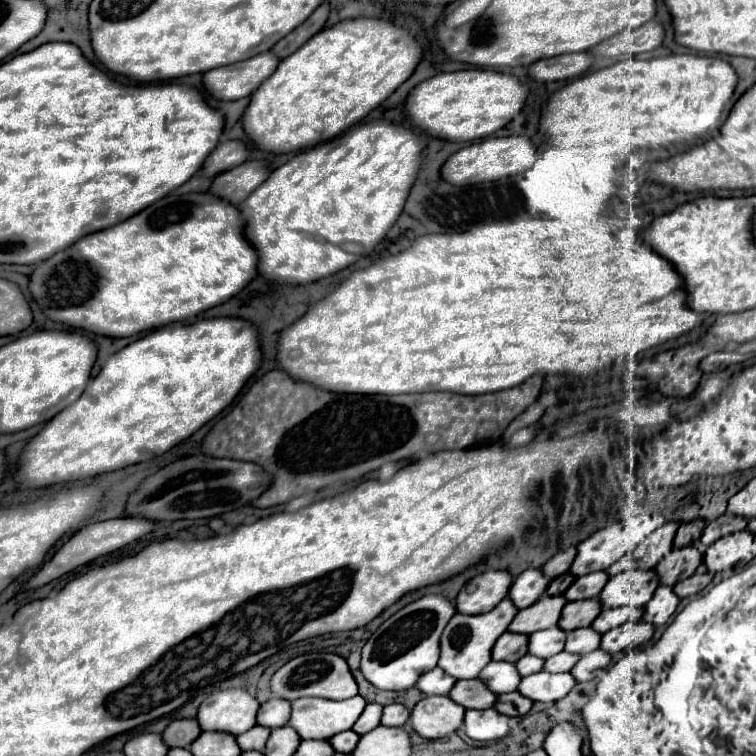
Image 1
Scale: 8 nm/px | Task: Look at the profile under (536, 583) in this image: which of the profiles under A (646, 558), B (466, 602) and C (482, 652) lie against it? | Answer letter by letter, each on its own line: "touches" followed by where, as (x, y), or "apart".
A: apart
B: touches (509, 587)
C: touches (513, 602)

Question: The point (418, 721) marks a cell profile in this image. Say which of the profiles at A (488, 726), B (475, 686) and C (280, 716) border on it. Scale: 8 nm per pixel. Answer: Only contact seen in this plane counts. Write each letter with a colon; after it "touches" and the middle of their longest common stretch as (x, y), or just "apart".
A: touches (463, 718)
B: touches (457, 702)
C: apart

